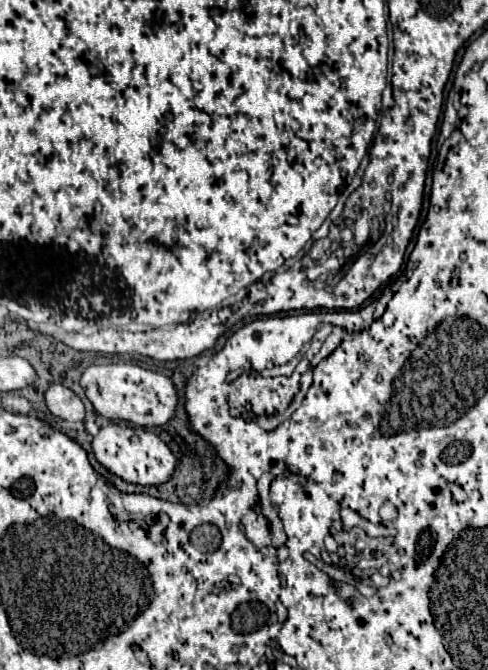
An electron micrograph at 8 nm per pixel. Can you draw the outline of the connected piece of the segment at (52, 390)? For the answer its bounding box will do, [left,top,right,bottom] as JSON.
[45,384,85,422]

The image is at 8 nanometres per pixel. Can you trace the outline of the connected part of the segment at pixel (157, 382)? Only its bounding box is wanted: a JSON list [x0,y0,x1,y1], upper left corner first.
[81,362,177,426]

